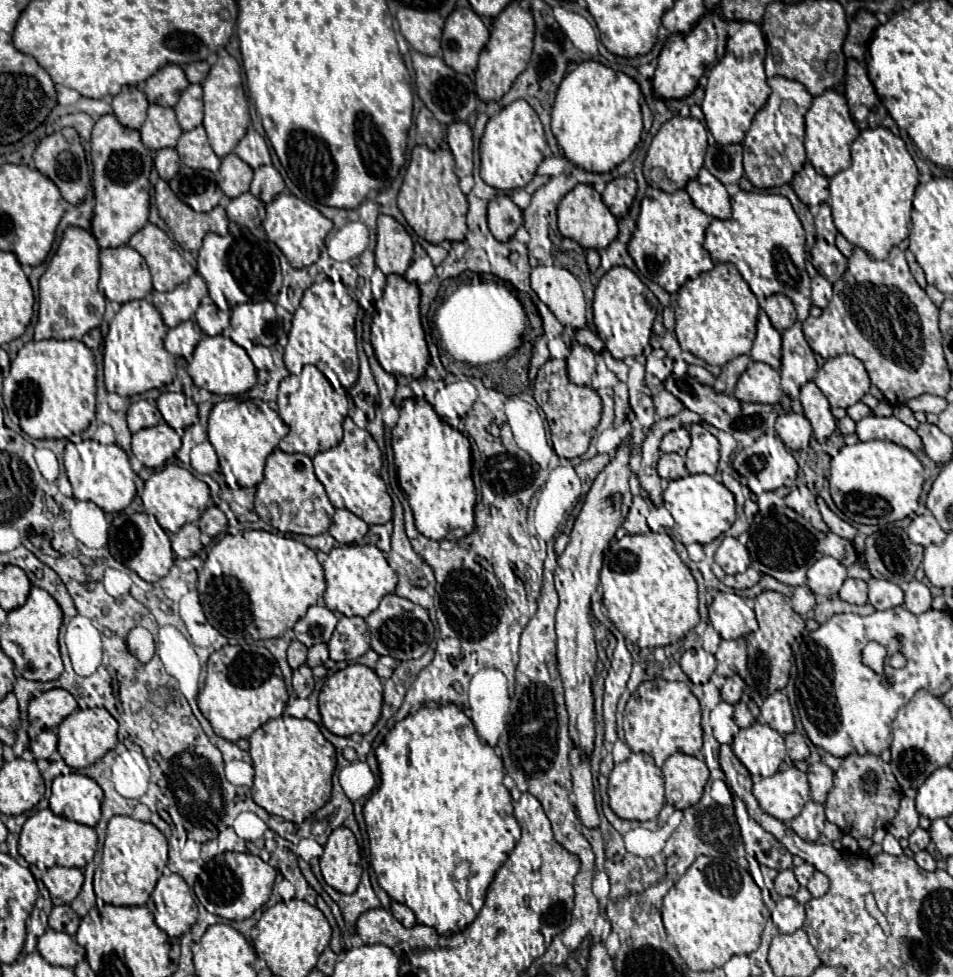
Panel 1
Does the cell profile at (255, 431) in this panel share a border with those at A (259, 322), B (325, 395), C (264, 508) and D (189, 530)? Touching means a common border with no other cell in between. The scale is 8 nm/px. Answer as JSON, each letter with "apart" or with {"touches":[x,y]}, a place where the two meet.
{"A":"apart","B":{"touches":[283,423]},"C":{"touches":[264,466]},"D":"apart"}

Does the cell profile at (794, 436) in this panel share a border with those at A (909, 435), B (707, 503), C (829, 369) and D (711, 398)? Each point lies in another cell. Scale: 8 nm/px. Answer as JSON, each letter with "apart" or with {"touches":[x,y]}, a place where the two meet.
{"A":"apart","B":"apart","C":"apart","D":{"touches":[776,419]}}

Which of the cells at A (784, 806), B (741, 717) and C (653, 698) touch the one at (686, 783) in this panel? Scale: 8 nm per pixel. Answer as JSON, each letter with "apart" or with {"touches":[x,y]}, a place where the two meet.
{"A":"apart","B":"apart","C":{"touches":[679,751]}}

